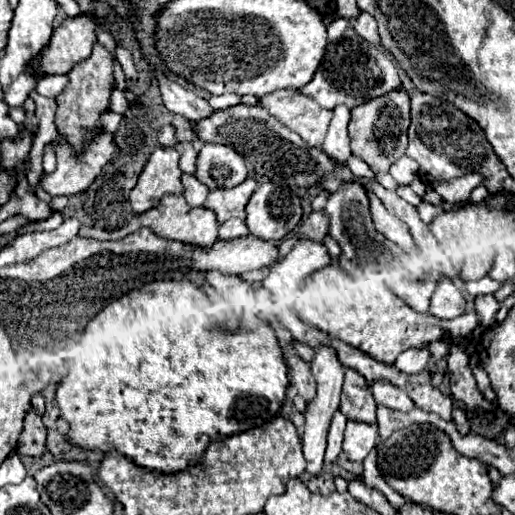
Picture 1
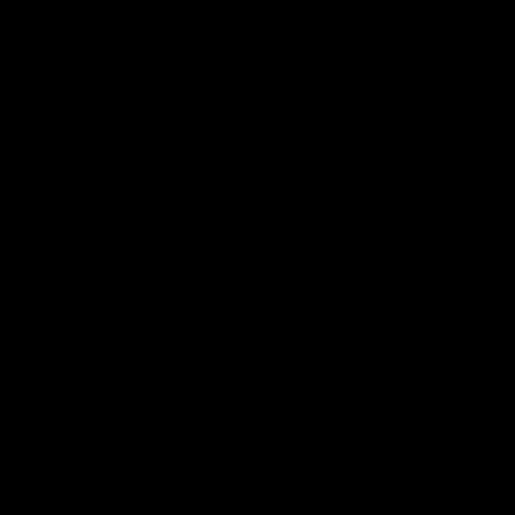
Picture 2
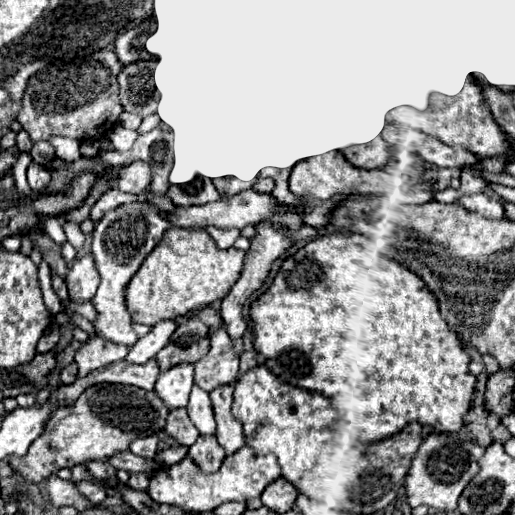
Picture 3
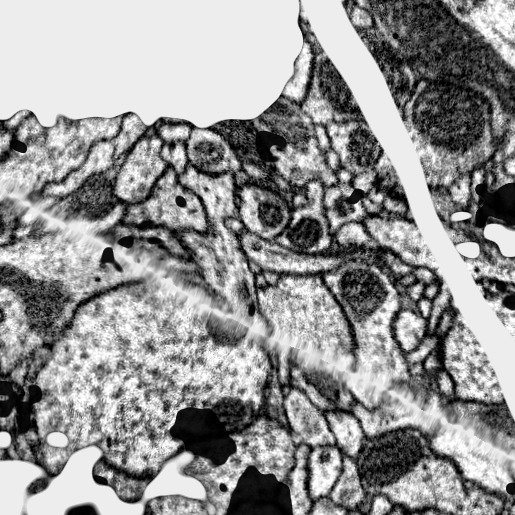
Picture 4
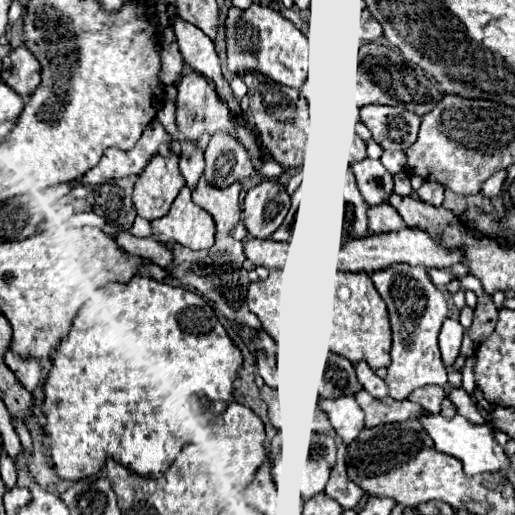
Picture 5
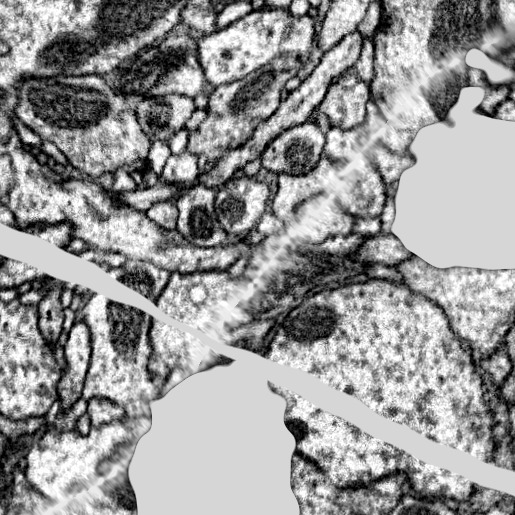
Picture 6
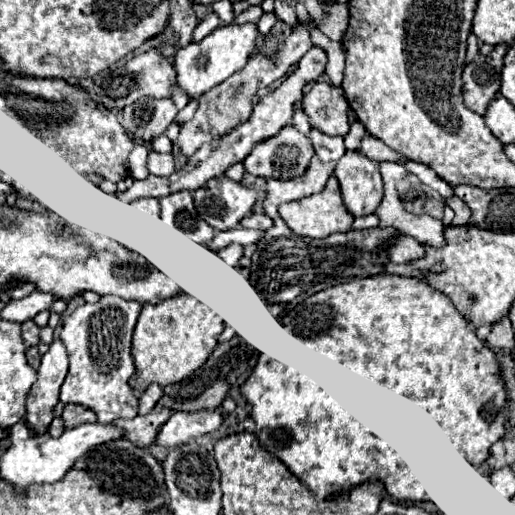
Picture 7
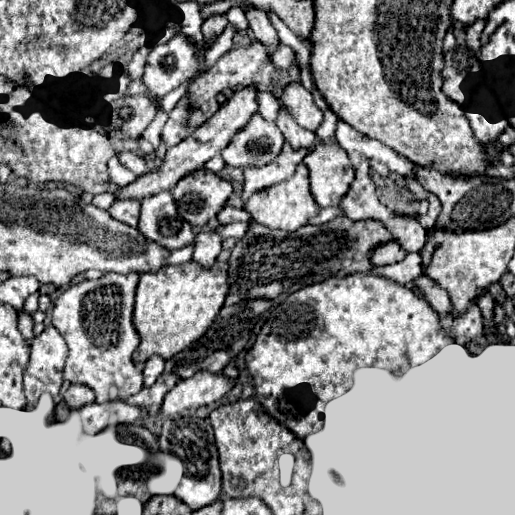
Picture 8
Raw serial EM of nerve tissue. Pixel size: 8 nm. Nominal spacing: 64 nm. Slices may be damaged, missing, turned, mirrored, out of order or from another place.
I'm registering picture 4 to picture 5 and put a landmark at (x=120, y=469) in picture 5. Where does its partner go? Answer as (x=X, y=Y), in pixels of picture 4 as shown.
(x=109, y=467)

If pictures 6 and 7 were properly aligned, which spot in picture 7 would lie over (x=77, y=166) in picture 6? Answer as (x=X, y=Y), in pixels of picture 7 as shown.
(x=35, y=205)

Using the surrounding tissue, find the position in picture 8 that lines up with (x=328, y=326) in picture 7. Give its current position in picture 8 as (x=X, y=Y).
(x=305, y=327)

